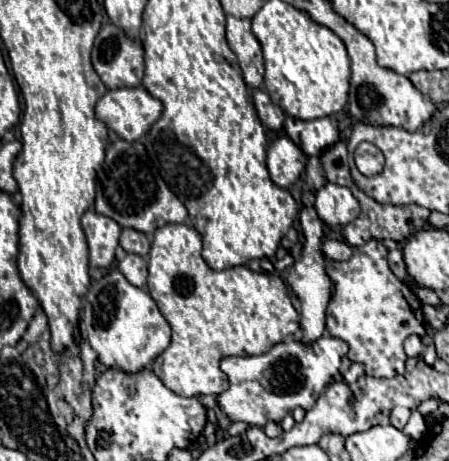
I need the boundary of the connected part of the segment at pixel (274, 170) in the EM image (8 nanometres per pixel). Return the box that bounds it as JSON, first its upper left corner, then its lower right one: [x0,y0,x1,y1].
[268,133,306,187]

